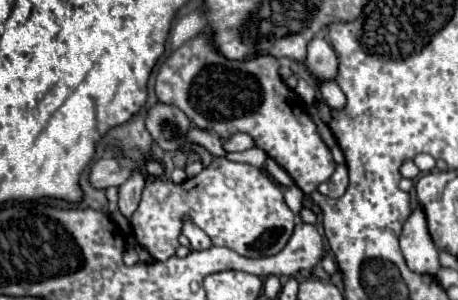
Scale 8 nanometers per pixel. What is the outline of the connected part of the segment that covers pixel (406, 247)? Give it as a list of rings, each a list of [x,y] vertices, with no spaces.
[[[418,205],[406,219],[400,235],[400,249],[412,271],[428,273],[428,275],[438,273],[440,269],[438,249],[430,237],[422,205]]]

